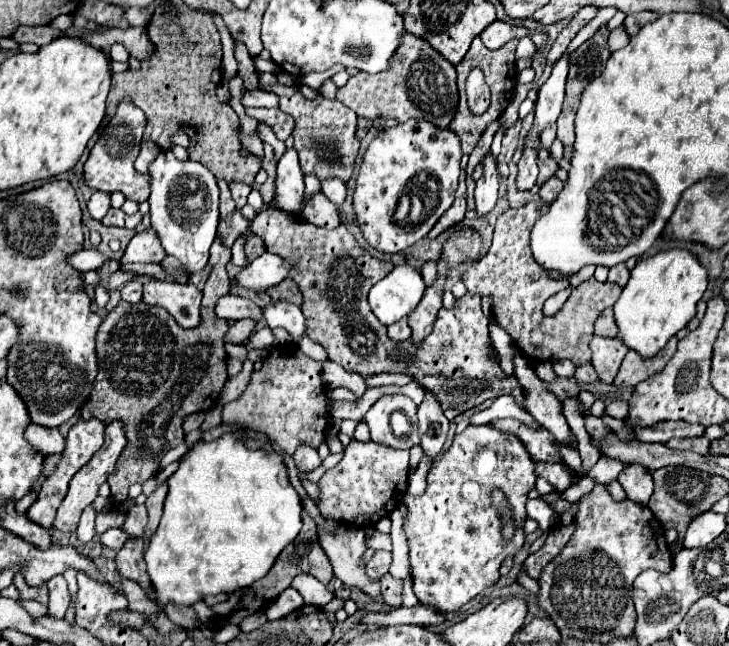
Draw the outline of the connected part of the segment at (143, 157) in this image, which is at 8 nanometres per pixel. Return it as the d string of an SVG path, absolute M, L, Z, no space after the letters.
M142 141L140 145L140 155L134 161L134 169L138 173L148 173L148 165L152 163L152 159L156 157L156 153L160 153L160 147L156 147L152 141Z

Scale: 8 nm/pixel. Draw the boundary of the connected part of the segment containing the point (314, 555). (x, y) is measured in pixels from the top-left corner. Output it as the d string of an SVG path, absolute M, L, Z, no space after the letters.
M302 513L302 523L304 523L304 525L302 525L302 531L300 531L298 537L276 557L272 569L268 571L268 575L266 575L264 579L256 581L248 591L240 593L240 601L238 601L238 605L234 607L234 611L232 611L230 615L226 615L226 617L216 617L216 619L214 619L214 627L216 627L216 629L220 629L220 627L224 627L224 625L230 625L230 623L232 623L232 625L238 625L244 617L260 611L260 609L264 607L264 603L276 599L284 589L288 589L290 583L292 583L292 579L294 579L296 575L300 575L300 573L310 573L312 577L316 577L316 579L318 579L320 583L324 583L324 585L330 583L330 579L334 577L334 575L332 575L332 565L328 565L328 557L326 557L326 553L322 551L320 543L316 541L316 531L312 529L312 517L306 515L306 513Z

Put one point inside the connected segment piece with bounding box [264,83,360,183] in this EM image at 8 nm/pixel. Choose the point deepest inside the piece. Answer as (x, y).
(324, 135)

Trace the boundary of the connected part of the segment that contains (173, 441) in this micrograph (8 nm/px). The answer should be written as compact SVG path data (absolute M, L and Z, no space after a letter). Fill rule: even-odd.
M214 241L212 249L210 249L210 263L208 263L212 267L212 273L204 287L200 327L184 331L182 327L178 327L176 321L172 321L168 311L162 307L152 307L142 301L136 305L132 305L128 301L120 301L106 315L104 323L98 329L98 335L96 335L98 375L96 375L96 385L90 393L88 403L80 409L80 419L96 417L96 419L104 421L106 425L116 419L124 421L126 447L116 463L114 473L108 477L108 485L110 485L110 493L112 493L110 499L116 507L126 499L128 487L132 483L148 481L158 471L162 457L170 449L174 449L176 445L182 443L184 417L198 413L198 411L206 411L206 409L214 407L214 403L218 401L218 395L228 379L228 373L226 373L228 357L224 351L224 337L228 333L228 321L216 317L214 305L224 293L230 291L230 283L228 283L228 275L226 275L228 261L230 261L230 249L224 249L224 245L220 245L220 241Z

